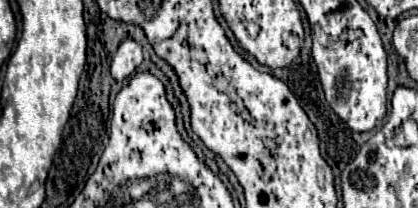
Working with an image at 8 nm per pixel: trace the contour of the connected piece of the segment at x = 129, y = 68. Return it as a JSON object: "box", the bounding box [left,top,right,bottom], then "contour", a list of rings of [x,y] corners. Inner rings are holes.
{"box":[110,40,142,82],"contour":[[[124,40],[116,52],[116,56],[110,62],[110,72],[116,82],[126,80],[136,72],[136,68],[142,64],[142,48],[134,40]]]}

